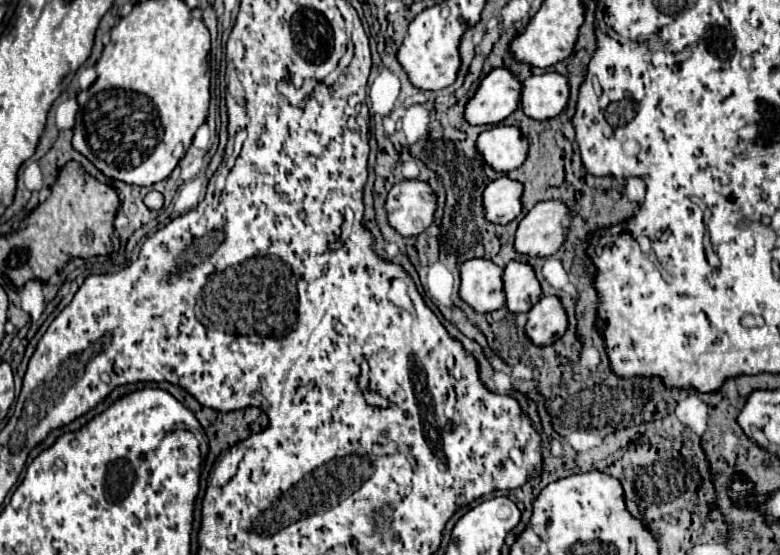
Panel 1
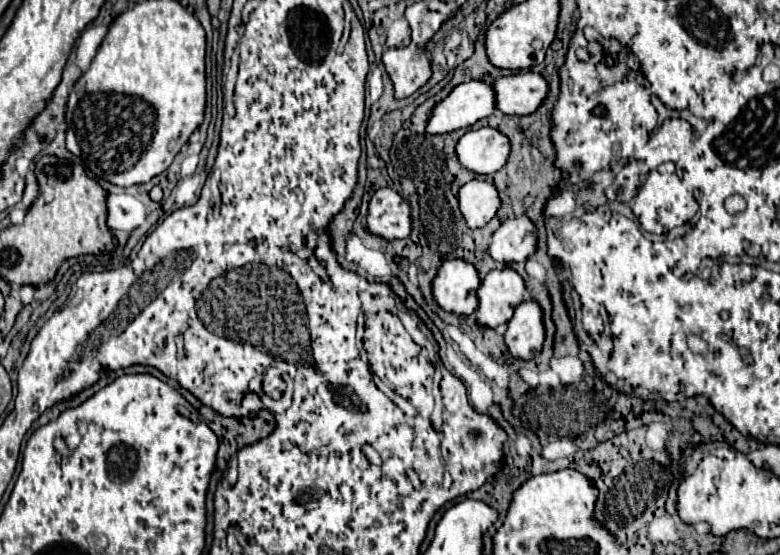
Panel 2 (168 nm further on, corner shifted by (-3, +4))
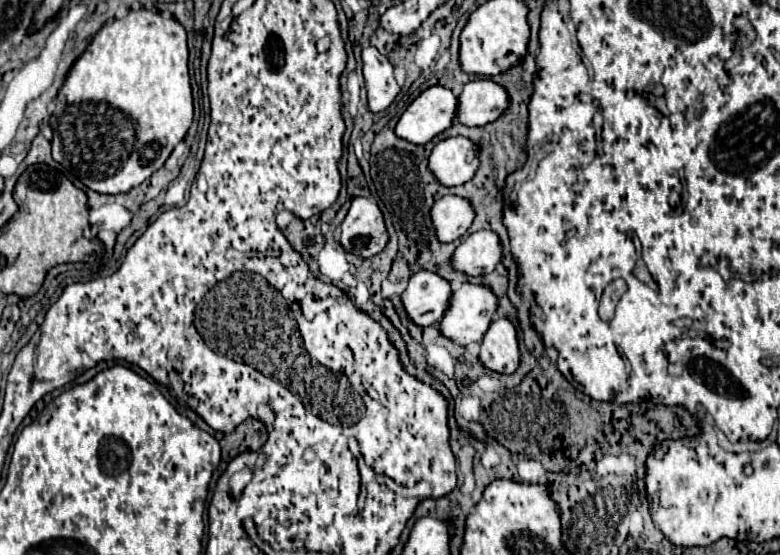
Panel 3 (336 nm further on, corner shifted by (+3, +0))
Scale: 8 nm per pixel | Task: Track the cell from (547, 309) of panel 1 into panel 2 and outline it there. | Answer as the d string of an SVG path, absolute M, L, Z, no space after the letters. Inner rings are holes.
M523 301L521 305L517 305L511 321L507 323L503 339L511 357L523 361L537 357L545 341L541 307L535 301Z

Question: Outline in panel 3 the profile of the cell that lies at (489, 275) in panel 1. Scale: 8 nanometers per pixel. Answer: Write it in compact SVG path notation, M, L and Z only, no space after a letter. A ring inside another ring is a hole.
M419 271L409 279L409 287L401 293L401 299L417 325L435 325L449 309L451 283L433 271Z

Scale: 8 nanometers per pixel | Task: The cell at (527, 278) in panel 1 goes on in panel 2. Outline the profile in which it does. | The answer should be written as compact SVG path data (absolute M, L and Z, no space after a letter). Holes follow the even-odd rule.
M509 267L489 271L481 279L481 289L477 289L477 325L495 329L507 323L515 307L523 301L525 291L523 277L517 271Z

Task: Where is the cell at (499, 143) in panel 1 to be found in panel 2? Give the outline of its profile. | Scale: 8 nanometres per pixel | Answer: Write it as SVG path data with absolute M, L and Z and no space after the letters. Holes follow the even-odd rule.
M491 127L467 131L457 141L457 157L461 161L461 167L479 175L499 171L505 165L507 155L509 139Z

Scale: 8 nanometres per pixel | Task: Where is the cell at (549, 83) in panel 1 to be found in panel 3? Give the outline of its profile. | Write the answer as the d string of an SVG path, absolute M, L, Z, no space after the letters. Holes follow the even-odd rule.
M477 79L463 87L459 95L459 117L463 125L487 125L497 121L511 105L509 91L491 81L491 79Z

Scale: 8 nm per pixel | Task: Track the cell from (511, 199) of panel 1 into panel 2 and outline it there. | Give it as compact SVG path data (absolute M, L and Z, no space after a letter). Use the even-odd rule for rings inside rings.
M473 179L459 189L459 205L467 227L477 229L495 217L499 209L499 195L491 183Z

